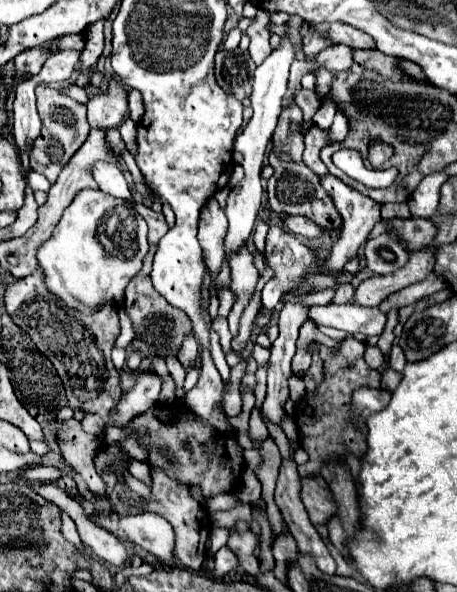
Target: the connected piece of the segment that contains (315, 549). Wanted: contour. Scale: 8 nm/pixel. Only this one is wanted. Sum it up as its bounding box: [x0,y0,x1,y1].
[275,458,335,574]

